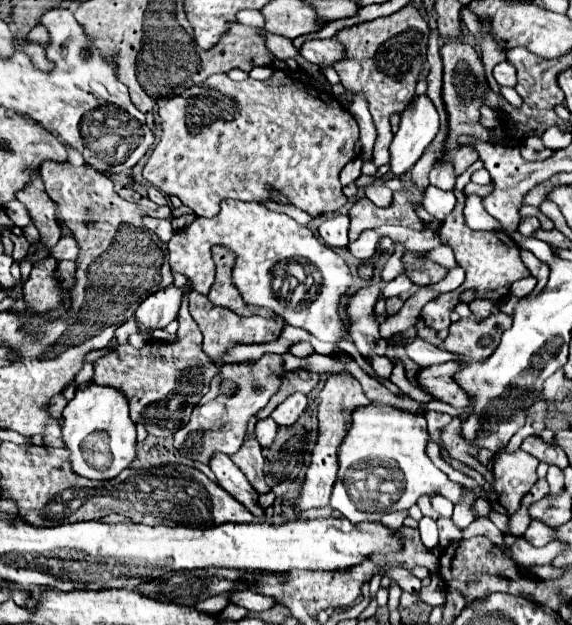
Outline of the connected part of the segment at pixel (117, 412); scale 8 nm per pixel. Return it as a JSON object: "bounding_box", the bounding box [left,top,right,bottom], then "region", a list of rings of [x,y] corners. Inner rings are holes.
{"bounding_box":[60,383,138,481],"region":[[[92,383],[80,385],[76,391],[76,397],[64,407],[62,417],[64,417],[64,423],[60,425],[62,427],[62,441],[64,441],[64,447],[70,451],[72,473],[78,473],[80,477],[94,479],[94,481],[108,481],[108,479],[118,477],[120,471],[128,469],[136,461],[136,457],[138,457],[136,425],[128,417],[128,401],[120,391],[116,391],[112,387],[92,385]],[[96,431],[102,431],[108,435],[108,443],[110,443],[110,451],[112,451],[112,465],[108,471],[92,469],[82,455],[82,441],[90,433],[96,433]]]}

